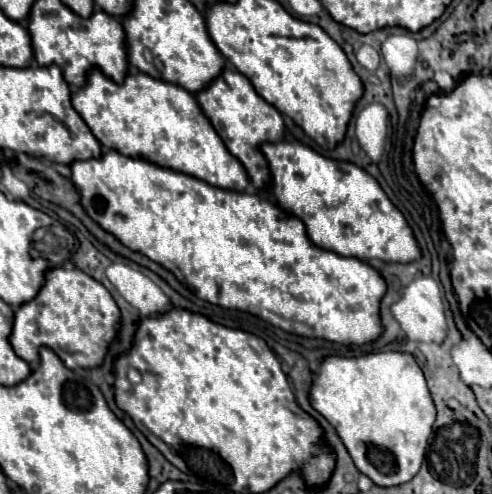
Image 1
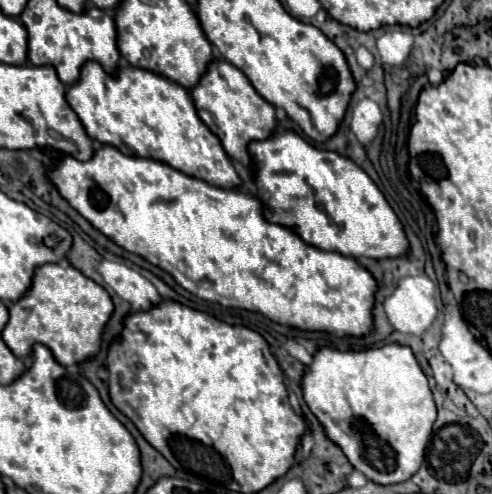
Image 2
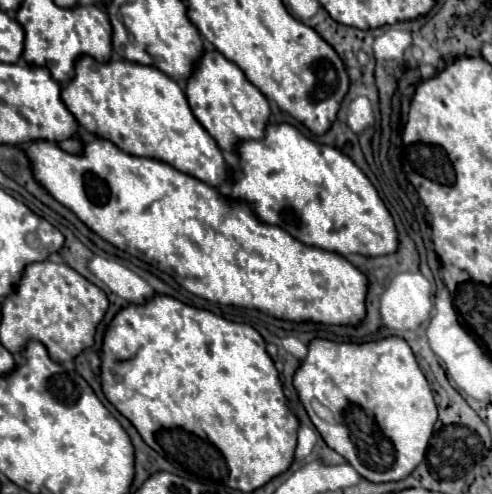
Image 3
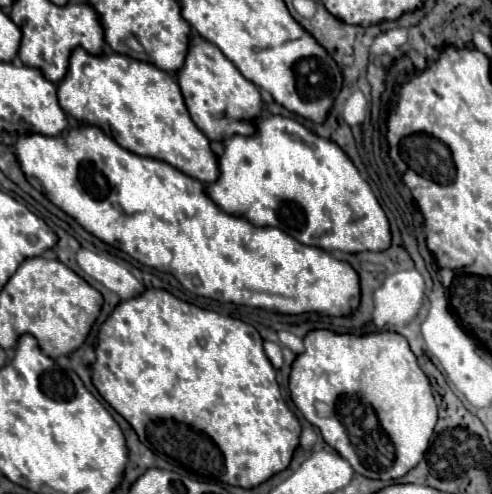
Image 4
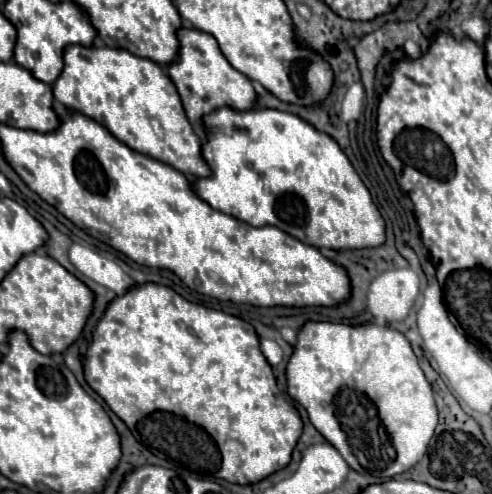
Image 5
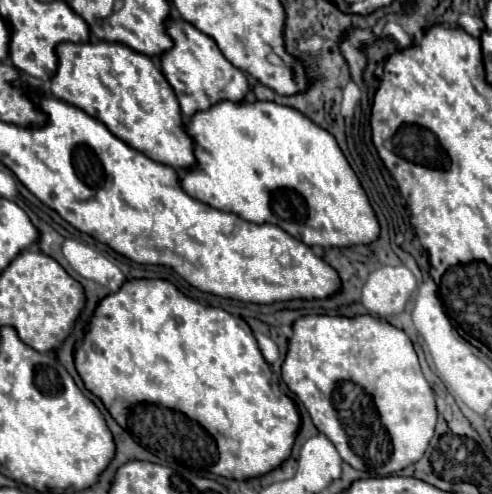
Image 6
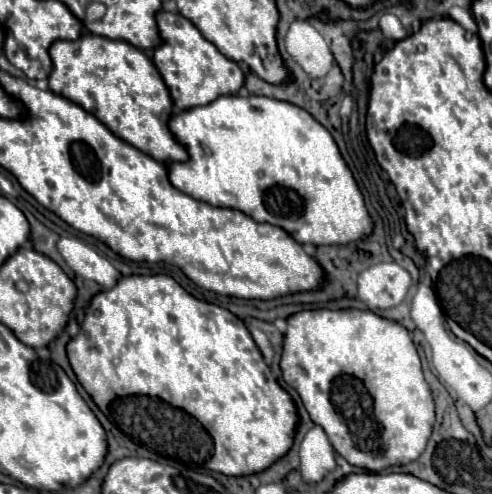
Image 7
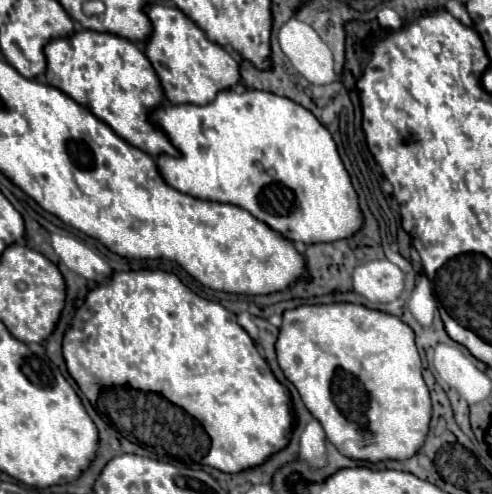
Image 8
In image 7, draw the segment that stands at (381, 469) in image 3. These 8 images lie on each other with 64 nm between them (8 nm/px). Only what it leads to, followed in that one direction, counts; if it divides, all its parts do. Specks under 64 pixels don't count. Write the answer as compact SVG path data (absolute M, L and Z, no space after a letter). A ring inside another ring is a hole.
M320 308L320 310L302 310L296 312L292 316L288 316L286 320L288 330L284 334L284 342L282 342L282 360L280 360L280 368L282 368L282 376L284 380L296 388L296 392L300 394L304 408L308 410L310 418L314 420L314 424L322 426L322 430L326 432L330 444L334 446L334 450L344 456L350 464L366 468L370 472L380 472L388 466L396 466L396 464L408 464L412 460L416 460L424 448L426 442L432 434L432 424L434 424L434 400L432 400L432 392L430 386L426 384L424 376L422 376L422 364L420 364L420 356L418 350L412 342L410 332L396 320L388 320L382 318L378 314L374 314L372 310L356 310L356 308L346 308L346 310L328 310L328 308Z

